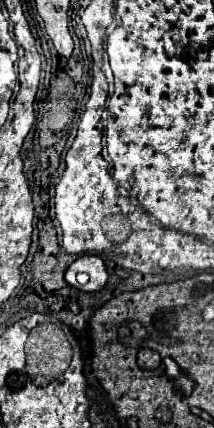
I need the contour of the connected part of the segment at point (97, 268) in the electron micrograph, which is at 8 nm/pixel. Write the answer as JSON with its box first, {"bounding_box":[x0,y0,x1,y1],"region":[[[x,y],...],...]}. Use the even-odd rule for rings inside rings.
{"bounding_box":[65,254,107,292],"region":[[[87,254],[87,256],[79,256],[73,264],[69,264],[69,268],[65,270],[65,282],[69,282],[69,286],[83,290],[83,292],[97,292],[107,284],[107,268],[103,264],[103,260],[95,254]],[[79,272],[87,272],[89,274],[89,282],[85,286],[77,284],[75,276]]]}

